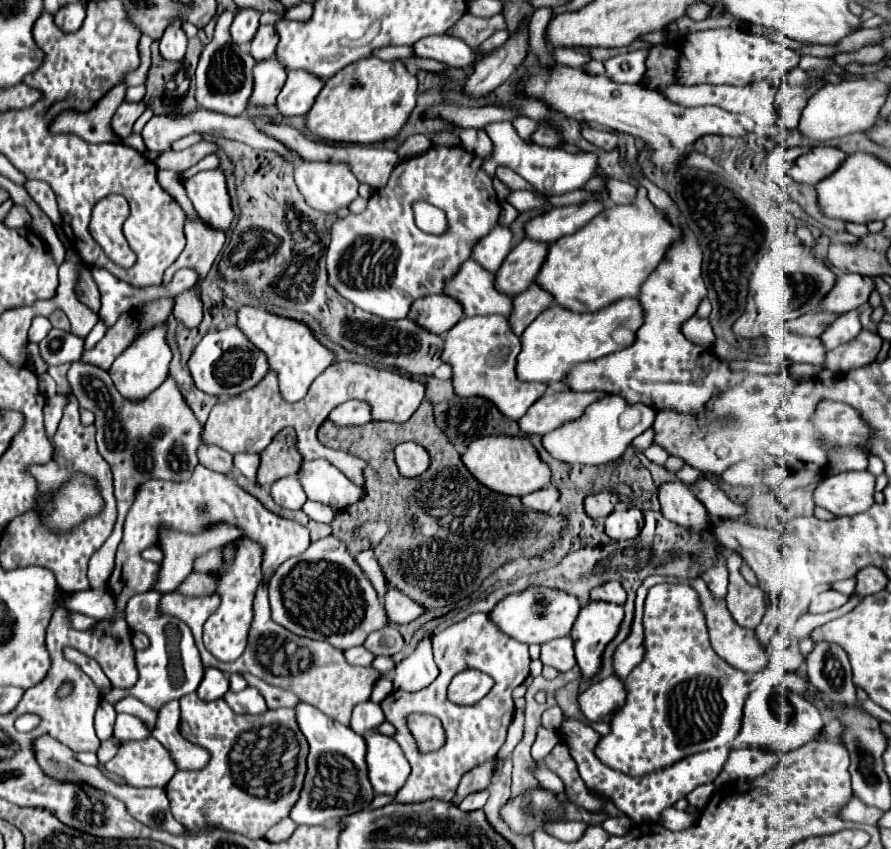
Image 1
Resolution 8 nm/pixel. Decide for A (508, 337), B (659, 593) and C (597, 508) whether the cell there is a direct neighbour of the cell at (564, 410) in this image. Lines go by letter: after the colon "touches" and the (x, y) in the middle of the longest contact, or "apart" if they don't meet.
A: touches (531, 406)
B: apart
C: apart

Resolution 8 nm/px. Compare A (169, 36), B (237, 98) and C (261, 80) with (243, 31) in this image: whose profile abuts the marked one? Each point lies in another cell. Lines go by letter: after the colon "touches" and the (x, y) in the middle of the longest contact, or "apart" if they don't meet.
A: apart
B: touches (231, 35)
C: apart

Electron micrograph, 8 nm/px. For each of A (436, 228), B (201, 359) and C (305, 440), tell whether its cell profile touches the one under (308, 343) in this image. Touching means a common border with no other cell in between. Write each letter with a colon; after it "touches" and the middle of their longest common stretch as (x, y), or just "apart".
A: apart
B: touches (255, 346)
C: touches (307, 391)

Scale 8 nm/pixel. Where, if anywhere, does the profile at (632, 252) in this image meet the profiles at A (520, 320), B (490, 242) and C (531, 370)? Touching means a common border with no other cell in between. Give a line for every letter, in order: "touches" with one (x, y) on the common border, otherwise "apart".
A: touches (546, 291)
B: apart
C: touches (591, 312)

